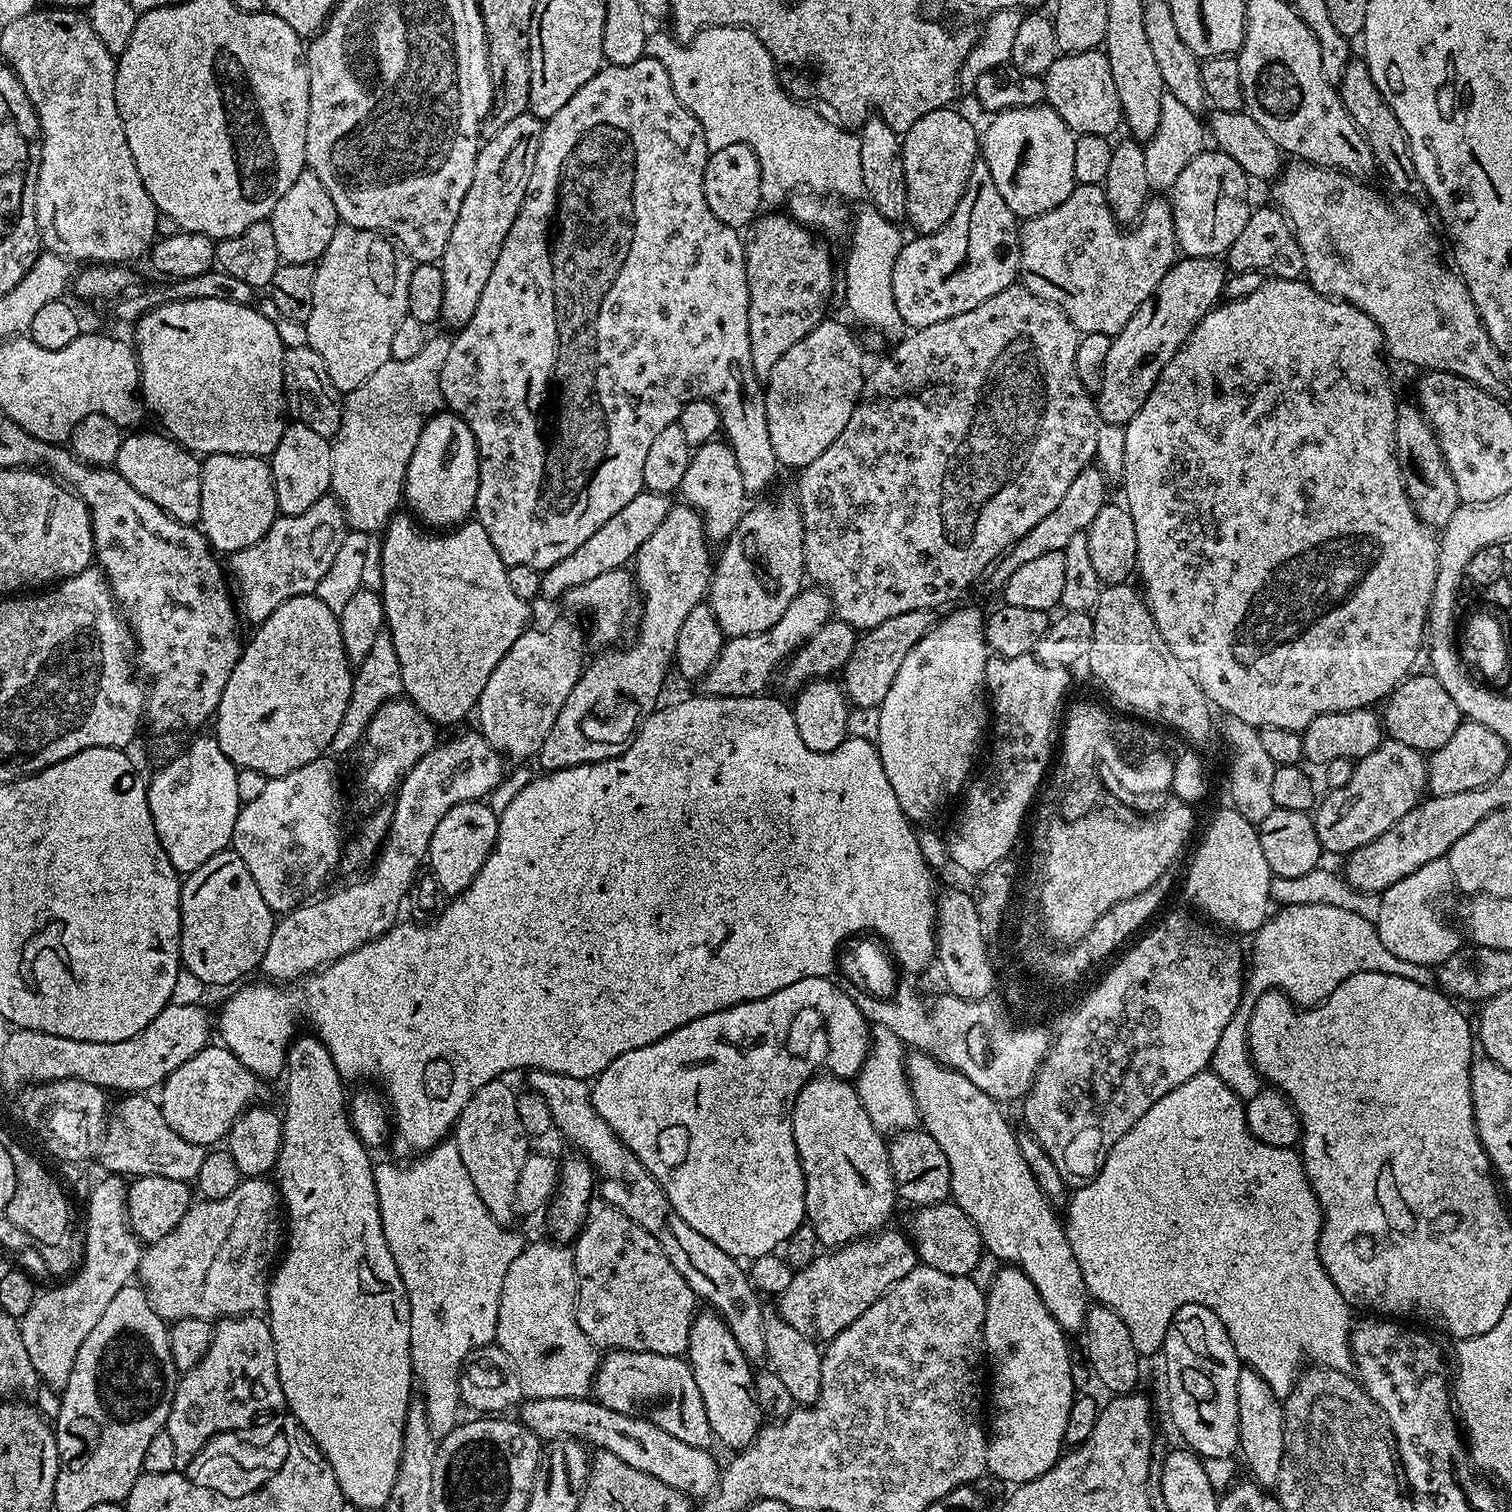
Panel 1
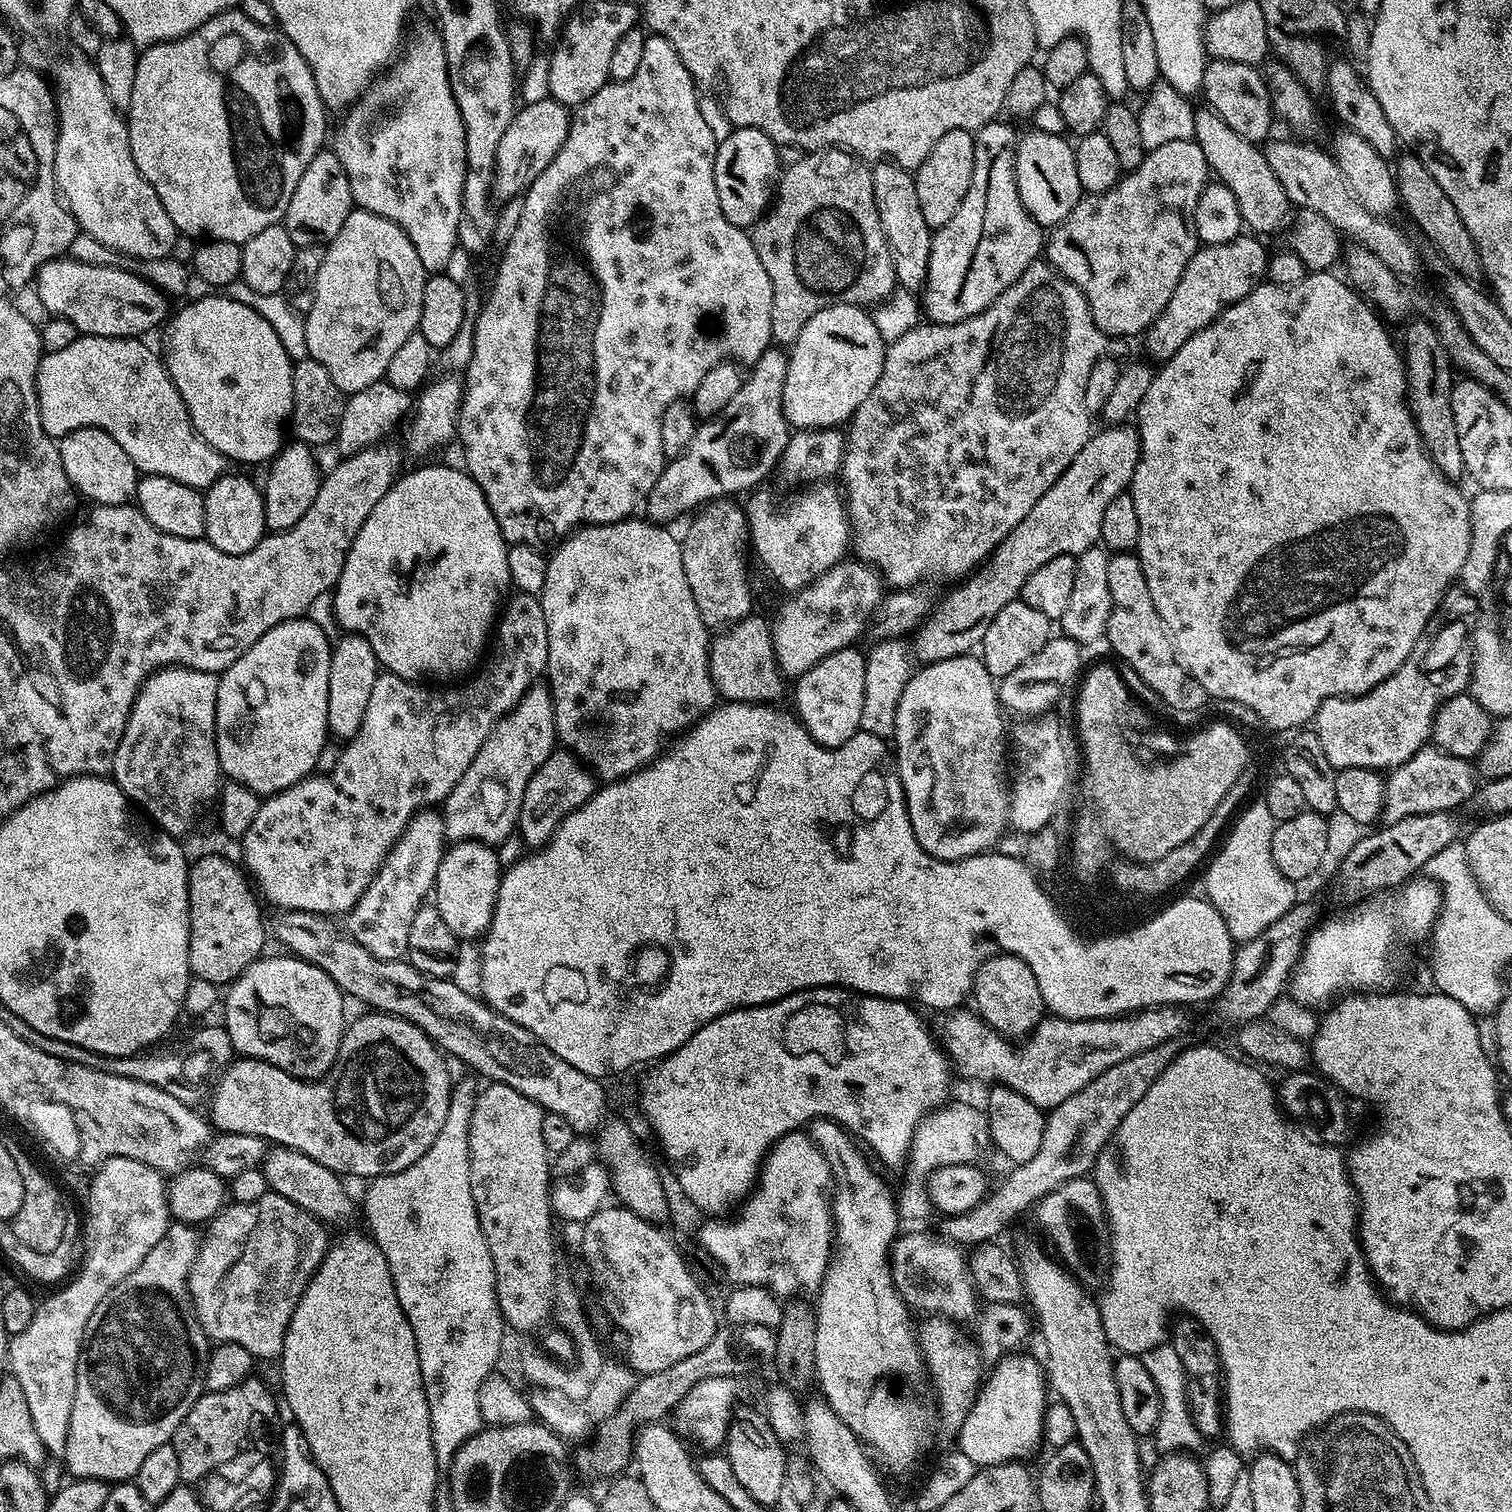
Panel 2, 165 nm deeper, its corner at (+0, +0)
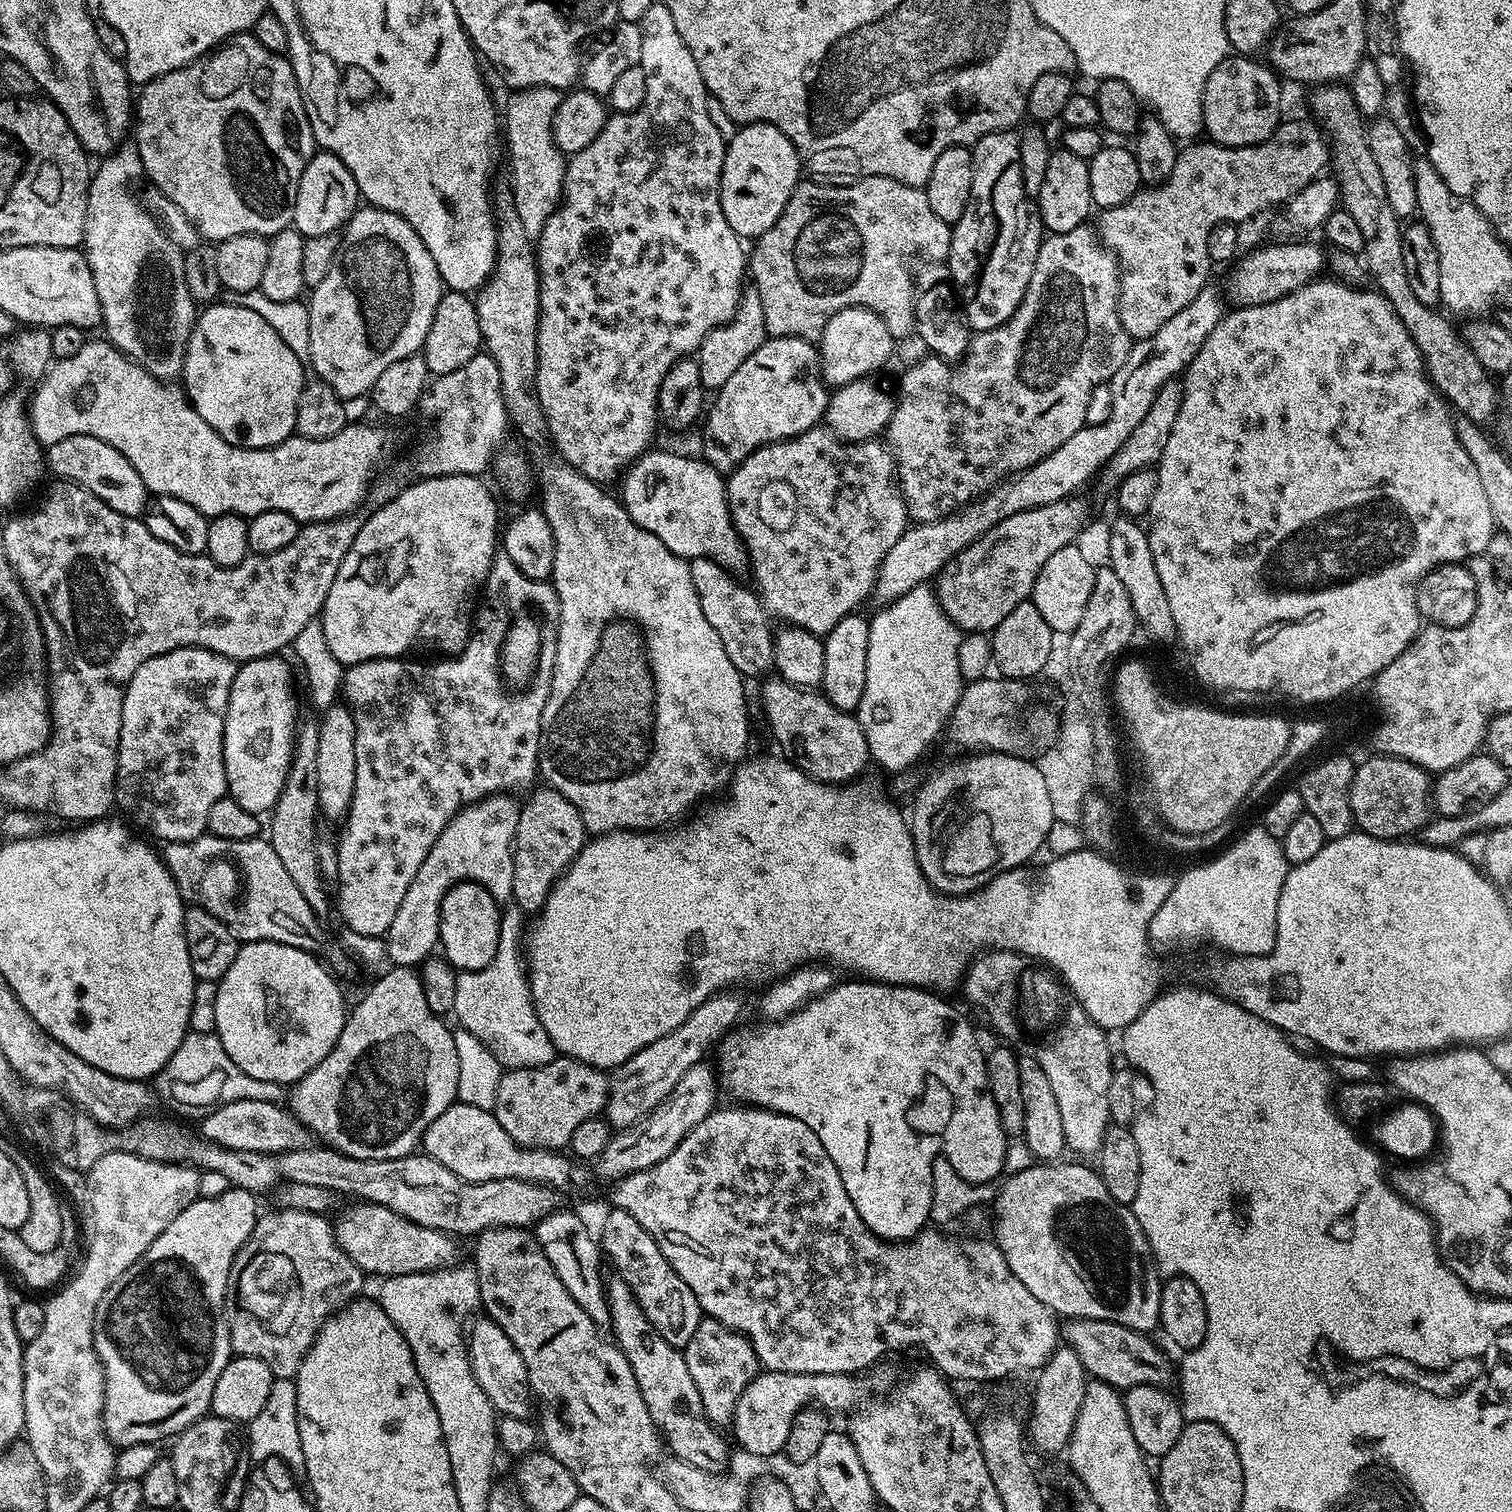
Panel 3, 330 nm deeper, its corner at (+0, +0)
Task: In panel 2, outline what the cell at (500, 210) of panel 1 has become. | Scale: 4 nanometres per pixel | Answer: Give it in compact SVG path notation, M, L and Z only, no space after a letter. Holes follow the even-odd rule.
M551 98L533 104L525 103L517 111L506 134L502 136L502 142L498 144L496 173L492 179L492 191L497 201L523 197L534 178L538 178L538 174L542 174L542 170L554 162L558 150L566 142L571 121L569 105L559 104Z

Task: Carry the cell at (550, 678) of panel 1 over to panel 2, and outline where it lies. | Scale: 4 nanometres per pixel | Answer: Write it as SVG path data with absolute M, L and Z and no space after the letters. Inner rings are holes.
M537 682L516 703L508 715L501 718L486 738L482 750L474 754L470 770L458 778L458 786L444 799L442 815L444 834L449 841L477 840L483 844L500 846L518 828L522 810L522 794L534 778L534 770L550 758L557 747L552 690Z

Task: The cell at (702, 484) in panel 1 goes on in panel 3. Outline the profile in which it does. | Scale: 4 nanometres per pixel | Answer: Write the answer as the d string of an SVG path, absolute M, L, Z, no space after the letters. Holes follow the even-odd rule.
M817 426L792 439L780 440L778 443L760 447L754 454L748 455L735 471L729 473L725 488L732 524L747 550L750 573L752 572L754 582L759 589L758 596L754 591L747 591L740 584L728 584L730 576L725 568L707 558L691 561L694 590L698 590L698 603L702 606L702 614L706 614L706 622L710 622L710 626L714 626L715 632L718 633L718 638L722 638L722 646L726 646L726 654L730 658L730 662L734 662L734 666L741 676L751 678L751 676L761 675L760 677L763 677L773 667L774 627L772 628L772 617L780 618L784 620L783 623L793 627L804 628L821 638L827 636L831 628L843 616L857 611L856 604L862 603L867 598L868 592L870 596L882 558L886 558L886 554L890 554L890 546L894 546L894 542L898 542L898 538L902 538L902 534L910 526L908 507L904 505L904 497L900 495L896 479L896 462L887 443L881 442L879 439L859 442L840 440L835 432L826 426Z

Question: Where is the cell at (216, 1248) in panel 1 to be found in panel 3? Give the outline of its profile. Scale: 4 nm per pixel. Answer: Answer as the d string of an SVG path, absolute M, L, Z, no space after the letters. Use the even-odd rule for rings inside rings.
M289 1208L271 1211L257 1219L250 1238L246 1238L230 1266L224 1317L228 1319L230 1342L235 1355L262 1358L262 1362L270 1366L275 1379L291 1380L329 1316L336 1315L363 1293L360 1291L364 1288L366 1276L340 1248L333 1225L329 1221L327 1224L321 1213Z

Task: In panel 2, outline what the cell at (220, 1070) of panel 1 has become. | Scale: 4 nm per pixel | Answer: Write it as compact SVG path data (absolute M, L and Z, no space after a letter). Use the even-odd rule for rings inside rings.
M375 1010L369 1011L367 1014L369 1016L360 1016L353 1024L351 1021L345 1027L344 1037L340 1043L336 1060L333 1062L331 1070L328 1071L328 1075L321 1079L299 1080L297 1076L291 1076L286 1070L282 1070L265 1060L233 1059L232 1063L219 1073L218 1079L210 1092L210 1104L212 1100L210 1123L213 1129L217 1133L254 1134L281 1148L293 1148L302 1154L306 1154L306 1158L314 1158L314 1162L326 1166L330 1171L344 1178L349 1178L348 1176L364 1176L363 1178L385 1176L406 1170L414 1162L418 1162L418 1158L422 1158L422 1154L426 1154L426 1150L430 1150L434 1138L438 1138L438 1130L442 1130L442 1122L446 1122L446 1110L450 1106L454 1087L454 1076L448 1073L449 1061L446 1059L445 1053L436 1047L435 1042L410 1021L404 1020L400 1016L390 1016L386 1012Z

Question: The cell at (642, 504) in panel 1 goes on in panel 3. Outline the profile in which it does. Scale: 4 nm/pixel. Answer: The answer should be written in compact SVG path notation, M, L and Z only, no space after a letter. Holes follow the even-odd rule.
M773 336L765 340L738 371L715 393L716 401L711 401L704 424L703 459L715 466L722 474L729 474L748 456L760 447L792 439L803 432L817 427L824 419L824 411L830 395L829 385L820 371L820 354L817 345L801 336Z

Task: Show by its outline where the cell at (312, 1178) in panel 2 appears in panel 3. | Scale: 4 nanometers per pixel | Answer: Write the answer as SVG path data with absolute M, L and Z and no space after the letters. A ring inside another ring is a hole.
M367 1202L349 1204L352 1205L334 1220L336 1241L343 1252L360 1267L361 1272L369 1277L387 1278L433 1272L457 1263L457 1241L449 1233L418 1226L418 1222L410 1222L410 1218L394 1214L394 1210L386 1210L386 1206Z

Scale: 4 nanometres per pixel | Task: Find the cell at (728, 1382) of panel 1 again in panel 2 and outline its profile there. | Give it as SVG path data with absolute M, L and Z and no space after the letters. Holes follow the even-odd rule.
M752 1408L735 1409L728 1425L727 1440L722 1445L723 1455L728 1457L730 1466L734 1470L738 1482L754 1498L762 1504L775 1506L786 1492L786 1466L788 1465L788 1456L786 1455L785 1445L781 1444L779 1438L774 1434L774 1430L768 1425L768 1418L763 1411Z

